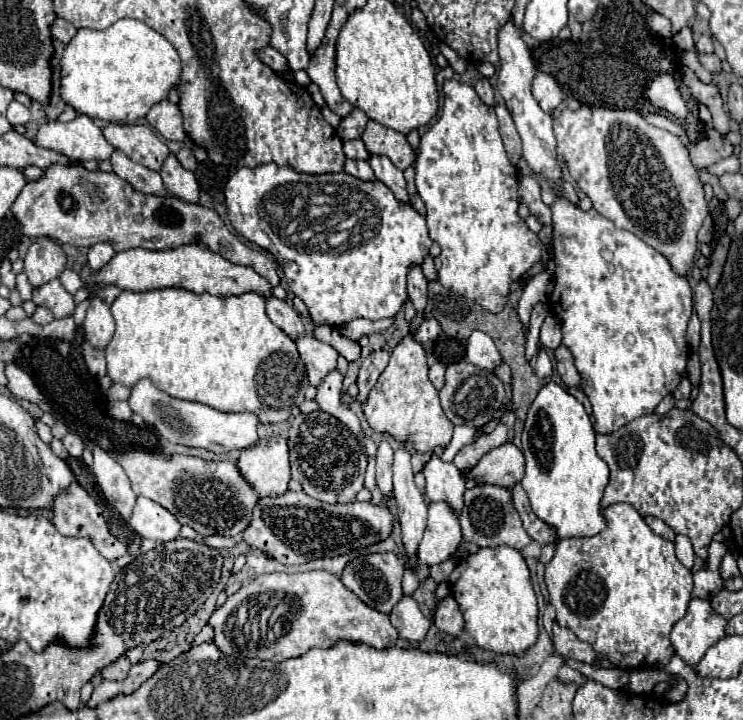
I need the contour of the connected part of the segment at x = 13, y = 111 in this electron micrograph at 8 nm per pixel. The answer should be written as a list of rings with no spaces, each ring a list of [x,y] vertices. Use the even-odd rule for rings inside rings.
[[[13,100],[7,108],[7,120],[11,124],[27,124],[29,122],[29,110],[23,104],[19,104],[17,100]]]

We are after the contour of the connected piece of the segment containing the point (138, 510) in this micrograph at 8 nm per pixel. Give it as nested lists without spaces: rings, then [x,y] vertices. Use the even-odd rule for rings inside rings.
[[[145,496],[137,498],[129,526],[141,538],[153,538],[157,542],[175,540],[181,532],[179,520],[169,510],[165,510],[163,506]]]

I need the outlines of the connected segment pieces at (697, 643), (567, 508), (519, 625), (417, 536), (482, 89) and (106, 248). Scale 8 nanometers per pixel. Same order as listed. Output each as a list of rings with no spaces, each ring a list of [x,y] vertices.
[[[691,598],[687,614],[673,626],[671,644],[675,654],[695,666],[705,652],[725,636],[727,618],[721,618],[705,598]]]
[[[555,382],[545,384],[539,390],[537,398],[533,400],[533,404],[527,412],[521,442],[523,442],[525,464],[527,464],[521,484],[529,496],[535,516],[541,518],[545,524],[549,524],[555,530],[555,540],[561,542],[565,538],[591,538],[591,536],[599,534],[601,530],[605,530],[607,520],[603,516],[601,498],[603,498],[605,486],[609,484],[609,468],[595,452],[593,422],[591,422],[589,414],[585,412],[583,404],[577,402],[567,392],[567,388],[563,388]]]
[[[479,548],[459,562],[449,578],[451,592],[465,618],[465,632],[479,648],[497,654],[523,654],[537,640],[537,598],[525,558],[509,548]]]
[[[405,444],[395,450],[393,460],[393,496],[397,500],[397,516],[403,530],[405,550],[411,554],[417,552],[417,546],[423,538],[427,526],[427,504],[423,494],[413,482],[411,454]]]
[[[481,78],[475,84],[475,92],[481,98],[481,102],[485,102],[485,106],[493,106],[495,104],[495,100],[493,100],[493,88],[491,88],[491,84],[489,84],[487,78]]]
[[[95,244],[95,246],[89,248],[89,266],[93,268],[93,272],[101,272],[101,268],[105,264],[109,264],[113,256],[115,256],[113,246],[109,246],[109,244]]]

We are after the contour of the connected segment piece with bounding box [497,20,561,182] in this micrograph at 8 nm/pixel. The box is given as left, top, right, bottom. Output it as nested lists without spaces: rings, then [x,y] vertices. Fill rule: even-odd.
[[[507,20],[499,28],[497,40],[499,40],[499,56],[501,56],[501,70],[497,74],[497,88],[499,88],[499,94],[503,96],[509,112],[511,112],[515,126],[517,126],[517,132],[523,140],[523,158],[529,162],[529,166],[535,172],[551,178],[553,182],[561,182],[561,168],[559,168],[557,154],[555,154],[555,134],[553,134],[553,126],[551,126],[553,120],[547,112],[543,112],[539,108],[537,100],[531,94],[531,80],[533,80],[537,68],[535,68],[535,62],[531,58],[527,44],[523,42],[523,30],[513,20]]]

